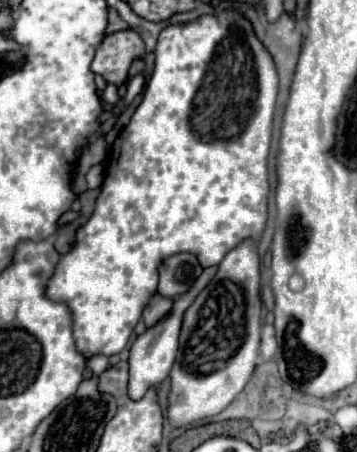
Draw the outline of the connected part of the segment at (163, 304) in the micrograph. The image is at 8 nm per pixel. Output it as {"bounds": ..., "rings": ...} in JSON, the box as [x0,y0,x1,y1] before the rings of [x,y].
{"bounds":[143,296,173,328],"rings":[[[153,296],[153,300],[149,302],[149,306],[143,312],[143,322],[147,328],[155,326],[157,322],[161,322],[169,312],[173,310],[173,300],[171,298],[157,298]]]}

